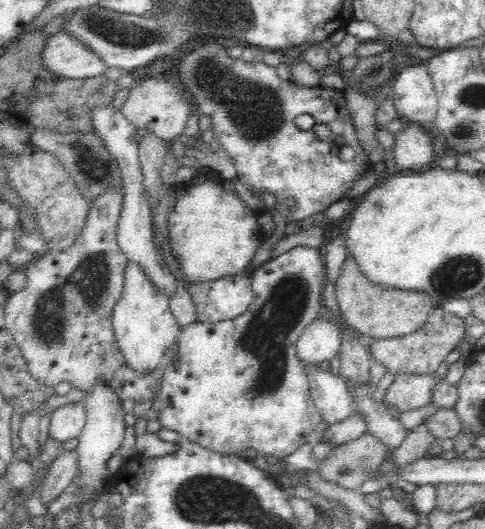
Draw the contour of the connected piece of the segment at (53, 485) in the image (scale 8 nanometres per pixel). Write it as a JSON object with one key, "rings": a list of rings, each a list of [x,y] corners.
{"rings":[[[61,450],[51,463],[49,472],[40,484],[42,504],[50,504],[68,485],[75,481],[78,471],[78,454],[76,451]]]}

